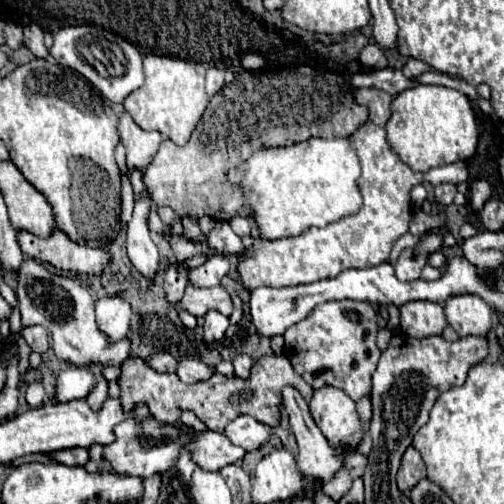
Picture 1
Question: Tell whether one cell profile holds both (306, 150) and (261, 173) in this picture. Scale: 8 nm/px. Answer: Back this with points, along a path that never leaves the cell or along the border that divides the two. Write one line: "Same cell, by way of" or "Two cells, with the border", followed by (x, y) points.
Same cell, by way of (263, 169)

